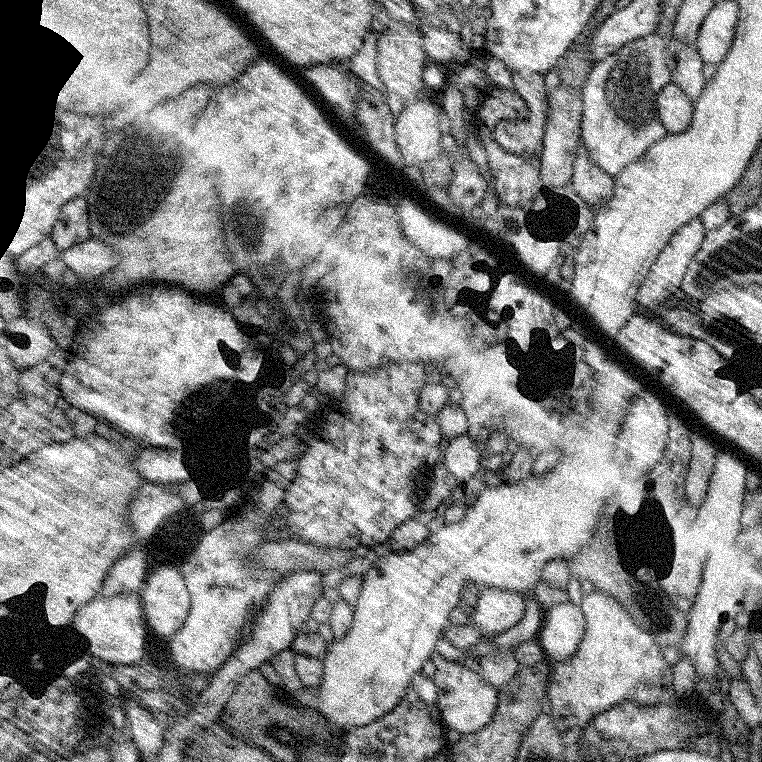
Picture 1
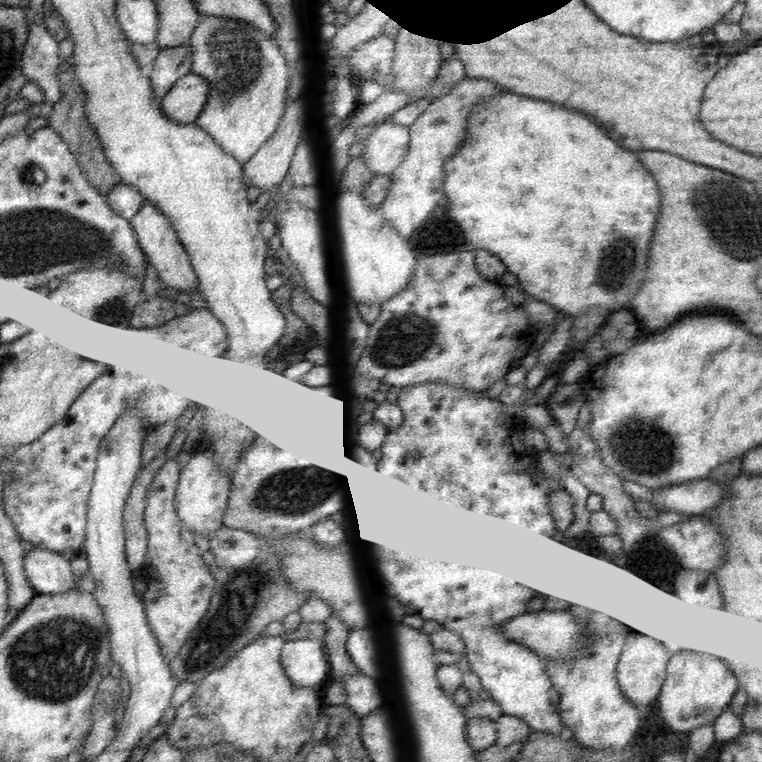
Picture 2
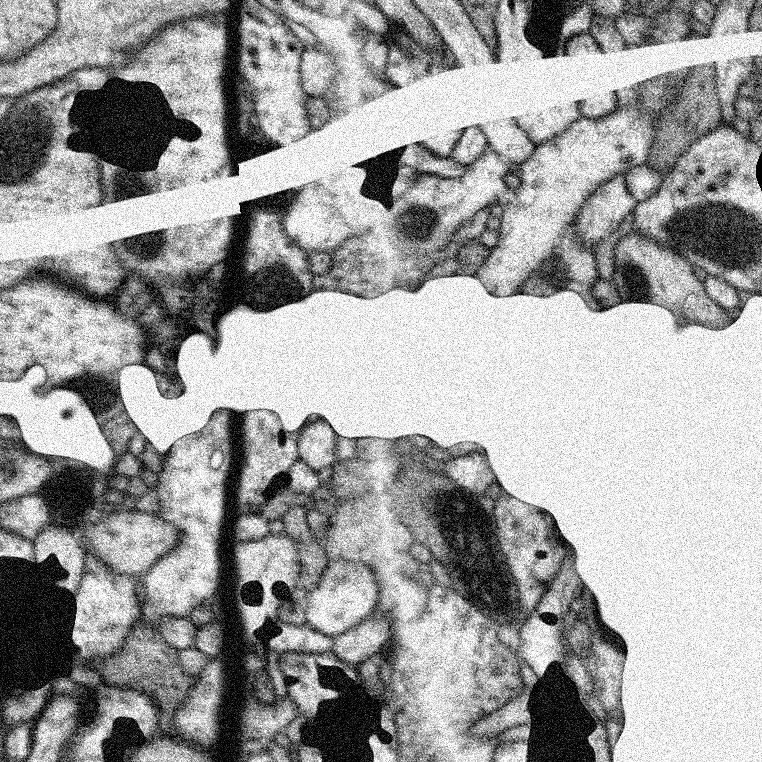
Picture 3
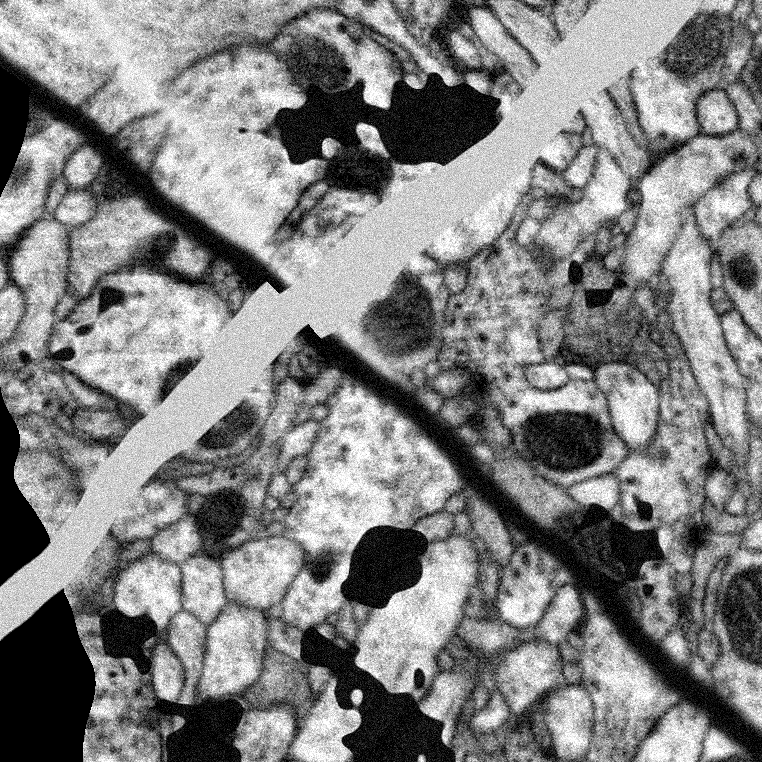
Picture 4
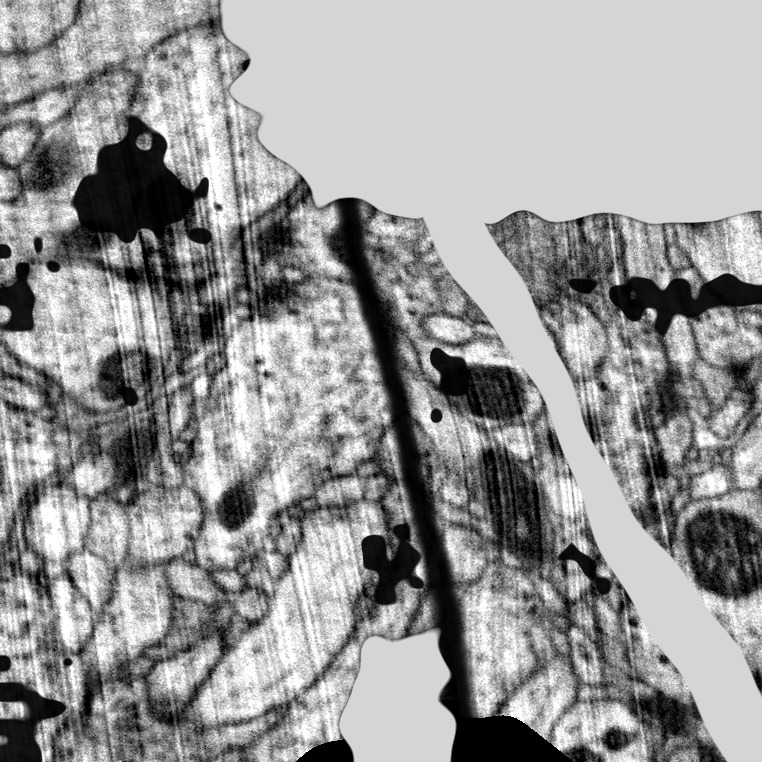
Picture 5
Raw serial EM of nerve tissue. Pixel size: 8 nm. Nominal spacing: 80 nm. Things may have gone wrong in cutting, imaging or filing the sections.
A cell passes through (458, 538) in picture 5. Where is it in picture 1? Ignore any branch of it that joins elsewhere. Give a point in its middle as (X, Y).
(562, 635)

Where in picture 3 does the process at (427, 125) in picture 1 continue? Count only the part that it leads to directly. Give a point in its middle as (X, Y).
(318, 69)

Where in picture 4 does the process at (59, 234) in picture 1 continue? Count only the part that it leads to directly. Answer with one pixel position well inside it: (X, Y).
(84, 167)

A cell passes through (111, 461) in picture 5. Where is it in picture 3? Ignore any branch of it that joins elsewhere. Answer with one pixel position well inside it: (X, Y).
(29, 517)

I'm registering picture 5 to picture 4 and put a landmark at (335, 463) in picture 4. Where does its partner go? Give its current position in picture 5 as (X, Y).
(238, 414)

